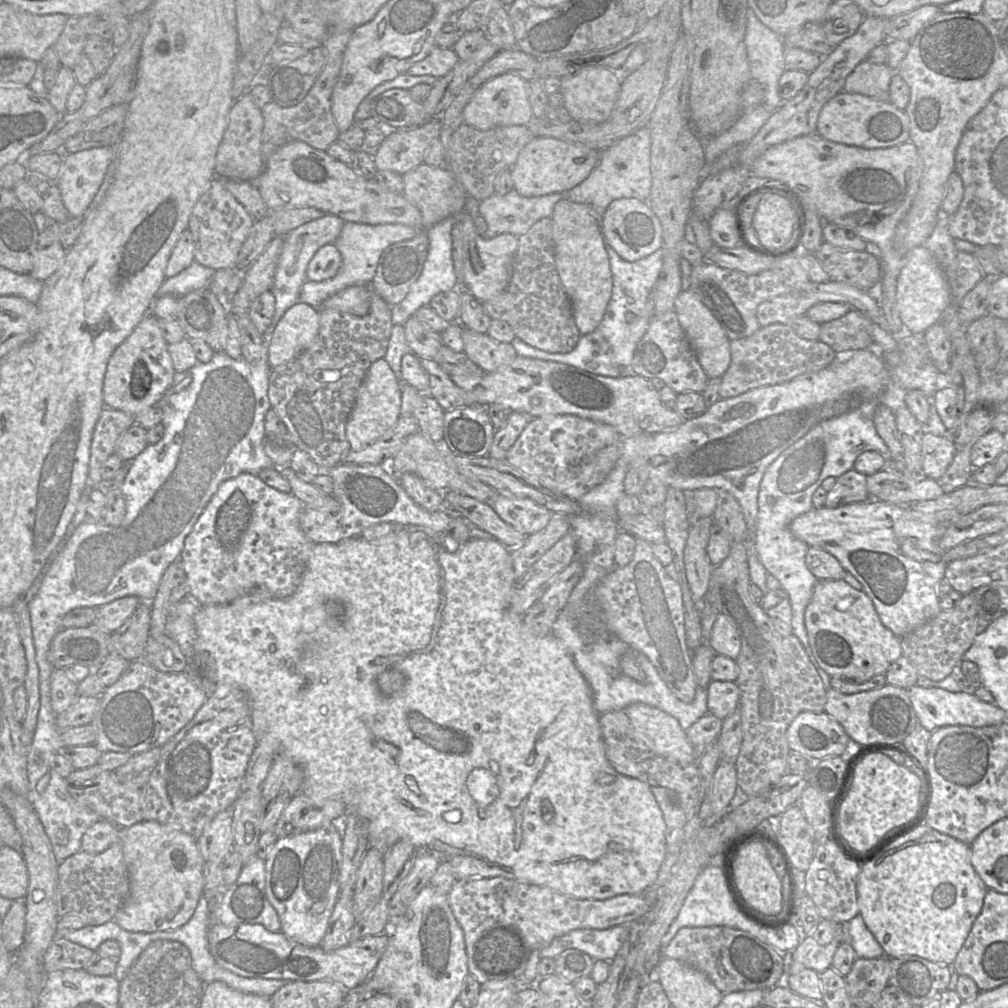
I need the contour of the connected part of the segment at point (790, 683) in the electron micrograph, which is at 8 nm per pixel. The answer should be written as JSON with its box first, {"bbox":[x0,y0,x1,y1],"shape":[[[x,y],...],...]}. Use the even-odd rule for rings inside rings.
{"bbox":[710,543,826,797],"shape":[[[732,543],[729,555],[712,569],[710,595],[719,613],[724,614],[734,625],[741,640],[741,650],[736,659],[739,675],[735,682],[740,689],[739,709],[743,739],[735,767],[738,787],[749,797],[755,797],[776,785],[789,771],[788,756],[791,750],[787,741],[787,729],[800,712],[824,712],[826,689],[800,640],[794,634],[781,635],[761,606],[753,600],[749,591],[750,583],[747,543]]]}

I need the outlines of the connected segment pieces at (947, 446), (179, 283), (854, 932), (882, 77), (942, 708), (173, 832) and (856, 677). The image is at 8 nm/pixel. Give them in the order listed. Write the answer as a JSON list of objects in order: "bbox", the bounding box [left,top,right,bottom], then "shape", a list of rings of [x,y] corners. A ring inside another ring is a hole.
[{"bbox":[922,432,955,480],"shape":[[[925,432],[922,438],[923,475],[939,480],[952,463],[955,453],[953,439]]]},{"bbox":[156,261,215,297],"shape":[[[194,261],[179,274],[165,278],[156,297],[164,295],[184,296],[191,291],[208,288],[215,271],[213,268],[205,267]]]},{"bbox":[845,914,885,959],"shape":[[[858,914],[845,925],[845,936],[858,958],[873,959],[885,955],[883,948]]]},{"bbox":[844,60,894,101],"shape":[[[864,60],[846,78],[844,91],[859,93],[880,101],[889,101],[889,85],[894,70],[887,64]]]},{"bbox":[908,685,1006,732],"shape":[[[914,685],[908,689],[908,693],[919,724],[931,732],[944,726],[985,727],[1006,721],[1005,712],[997,704],[980,700],[974,692],[953,693],[943,688]]]},{"bbox":[114,821,204,932],"shape":[[[142,821],[120,828],[130,894],[114,921],[131,932],[175,930],[192,917],[204,890],[203,860],[197,840],[191,835],[157,821]]]},{"bbox":[805,579,902,683],"shape":[[[820,579],[805,611],[805,626],[809,644],[821,668],[831,677],[863,683],[878,674],[885,674],[890,665],[902,656],[900,638],[881,622],[873,602],[865,592],[850,586],[843,579]]]}]

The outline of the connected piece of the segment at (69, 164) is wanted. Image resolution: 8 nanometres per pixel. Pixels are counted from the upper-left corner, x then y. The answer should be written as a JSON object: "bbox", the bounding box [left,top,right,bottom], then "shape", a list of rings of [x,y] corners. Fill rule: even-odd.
{"bbox":[51,146,113,218],"shape":[[[103,146],[64,155],[60,176],[51,183],[58,185],[64,206],[72,218],[83,215],[92,203],[113,161],[113,148]]]}

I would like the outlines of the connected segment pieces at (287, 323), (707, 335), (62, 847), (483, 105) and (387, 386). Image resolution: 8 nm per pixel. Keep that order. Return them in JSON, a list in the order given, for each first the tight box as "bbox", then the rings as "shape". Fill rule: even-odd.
[{"bbox":[268,302,320,369],"shape":[[[297,302],[278,322],[268,347],[271,369],[285,364],[306,350],[316,339],[320,326],[320,308]]]},{"bbox":[674,290,731,379],"shape":[[[682,290],[674,303],[681,328],[694,349],[697,359],[709,379],[721,377],[731,363],[730,340],[723,328],[692,290]]]},{"bbox":[27,772,101,863],"shape":[[[57,772],[44,773],[45,775],[49,775],[49,782],[43,792],[37,791],[37,784],[33,784],[28,775],[29,794],[32,795],[28,795],[27,798],[44,827],[57,862],[60,863],[82,850],[82,836],[91,825],[101,818],[93,810],[82,805],[69,794],[66,780]]]},{"bbox":[463,73,532,131],"shape":[[[511,73],[498,75],[486,81],[463,110],[464,124],[483,131],[501,126],[526,125],[532,117],[527,81]]]},{"bbox":[345,358,402,451],"shape":[[[382,358],[373,362],[358,389],[345,426],[346,437],[352,451],[362,450],[395,425],[400,416],[401,395],[402,383],[387,361]]]}]

